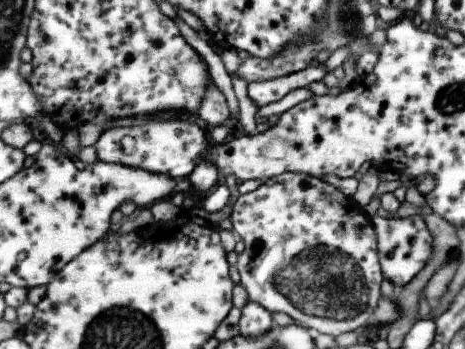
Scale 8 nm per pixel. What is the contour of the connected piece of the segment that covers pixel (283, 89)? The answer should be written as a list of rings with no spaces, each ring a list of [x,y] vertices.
[[[322,63],[291,76],[251,83],[248,87],[248,95],[257,107],[267,106],[267,104],[283,100],[289,92],[297,88],[307,87],[313,82],[324,80],[327,74],[329,74],[329,68],[327,64]]]

